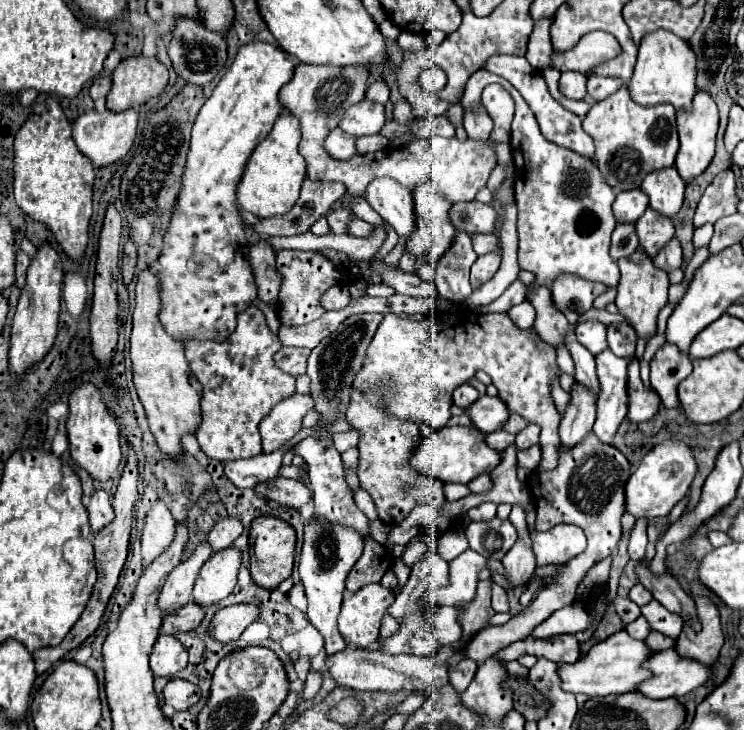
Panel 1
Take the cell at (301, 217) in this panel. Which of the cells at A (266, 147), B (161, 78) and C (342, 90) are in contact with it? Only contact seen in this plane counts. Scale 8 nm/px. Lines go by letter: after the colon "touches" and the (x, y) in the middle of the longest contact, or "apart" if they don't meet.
A: touches (291, 206)
B: apart
C: touches (330, 181)

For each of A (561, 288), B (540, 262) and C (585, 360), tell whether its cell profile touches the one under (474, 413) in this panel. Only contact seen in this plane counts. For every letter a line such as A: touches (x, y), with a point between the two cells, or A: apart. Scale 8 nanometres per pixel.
A: apart
B: apart
C: apart

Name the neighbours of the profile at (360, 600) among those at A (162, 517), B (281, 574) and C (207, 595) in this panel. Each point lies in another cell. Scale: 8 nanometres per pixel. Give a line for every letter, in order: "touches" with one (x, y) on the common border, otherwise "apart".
A: apart
B: apart
C: apart

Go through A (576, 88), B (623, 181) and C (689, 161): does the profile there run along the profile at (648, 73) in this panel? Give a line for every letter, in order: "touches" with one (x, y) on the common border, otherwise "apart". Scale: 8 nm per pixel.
A: apart
B: touches (648, 105)
C: touches (691, 104)

